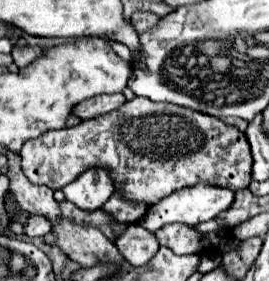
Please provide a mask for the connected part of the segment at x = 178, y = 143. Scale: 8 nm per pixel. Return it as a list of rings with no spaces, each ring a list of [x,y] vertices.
[[[138,97],[124,103],[116,111],[82,121],[76,127],[48,131],[38,139],[26,141],[24,147],[20,149],[20,157],[22,157],[22,171],[30,179],[30,183],[46,185],[52,191],[66,187],[90,167],[92,169],[104,167],[110,173],[116,191],[120,191],[124,199],[144,203],[146,207],[158,203],[160,199],[168,197],[170,193],[182,187],[190,187],[196,183],[210,183],[232,191],[246,189],[250,185],[250,145],[246,143],[246,135],[242,131],[210,115],[200,115],[196,111],[174,107],[170,103],[162,105],[150,103],[150,99]]]

